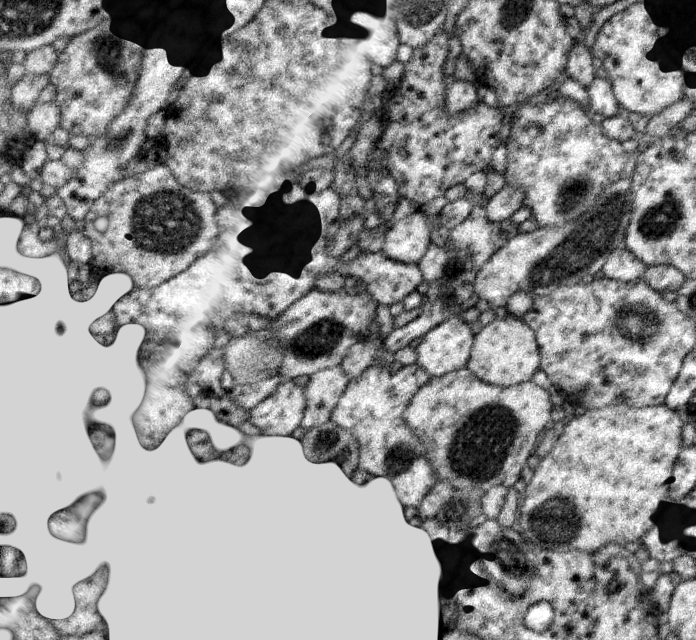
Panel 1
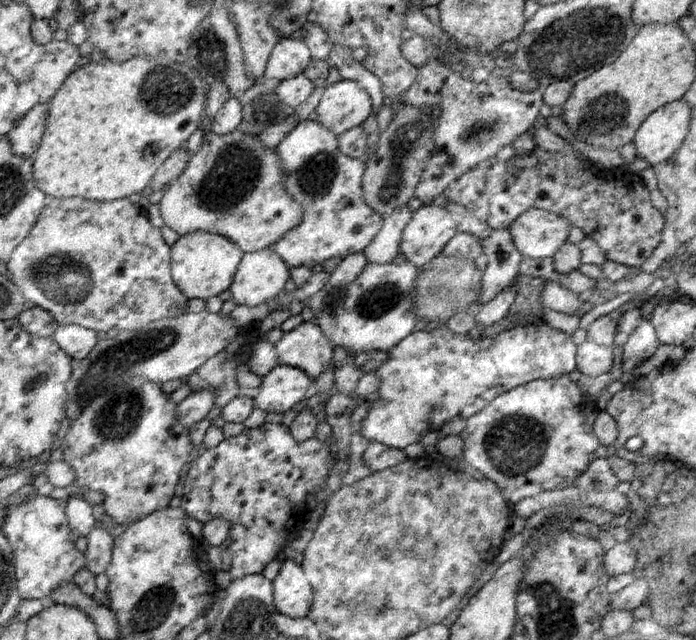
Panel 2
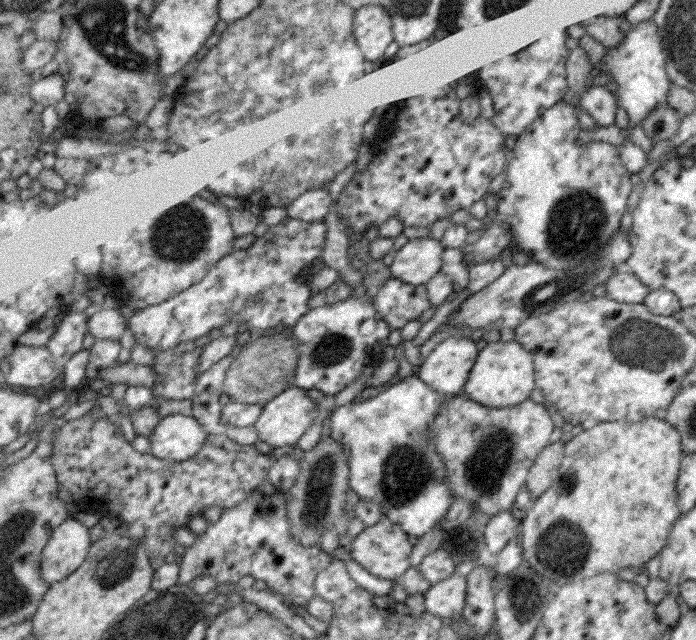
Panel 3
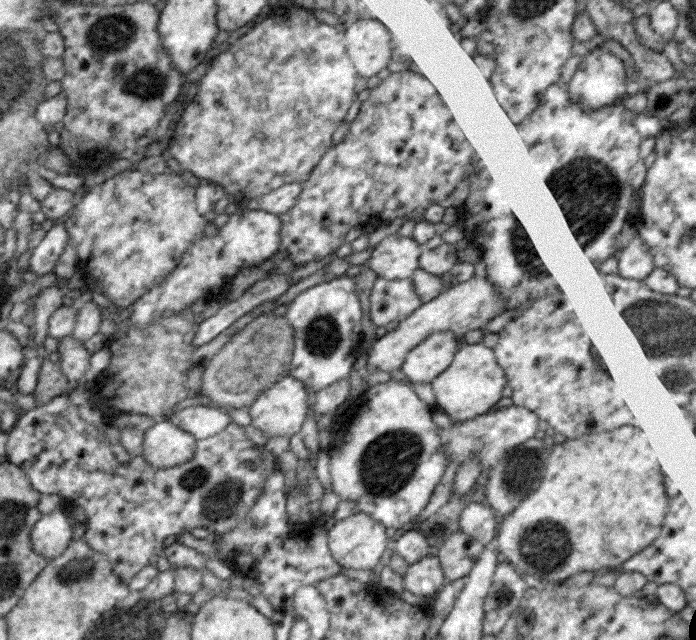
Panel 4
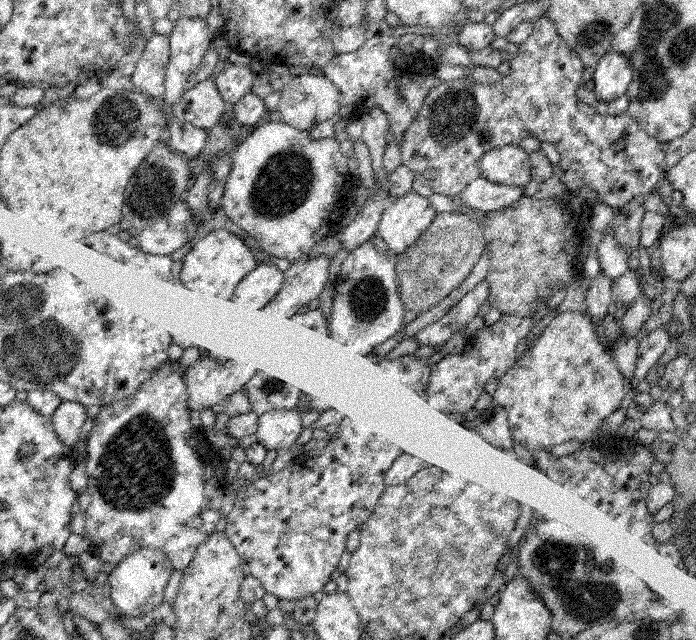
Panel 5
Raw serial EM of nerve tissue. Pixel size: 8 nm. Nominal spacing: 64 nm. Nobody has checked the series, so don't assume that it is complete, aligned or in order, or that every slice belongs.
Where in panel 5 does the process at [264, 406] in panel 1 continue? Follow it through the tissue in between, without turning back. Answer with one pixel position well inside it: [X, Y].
[404, 217]

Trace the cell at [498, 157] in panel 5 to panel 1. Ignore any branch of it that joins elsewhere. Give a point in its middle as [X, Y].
[170, 415]

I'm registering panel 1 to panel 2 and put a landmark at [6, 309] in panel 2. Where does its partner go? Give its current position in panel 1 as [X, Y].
[694, 289]

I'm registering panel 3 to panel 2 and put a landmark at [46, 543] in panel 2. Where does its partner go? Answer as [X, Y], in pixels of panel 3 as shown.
[631, 78]

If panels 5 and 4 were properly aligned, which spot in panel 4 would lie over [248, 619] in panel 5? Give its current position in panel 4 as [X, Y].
[492, 32]

